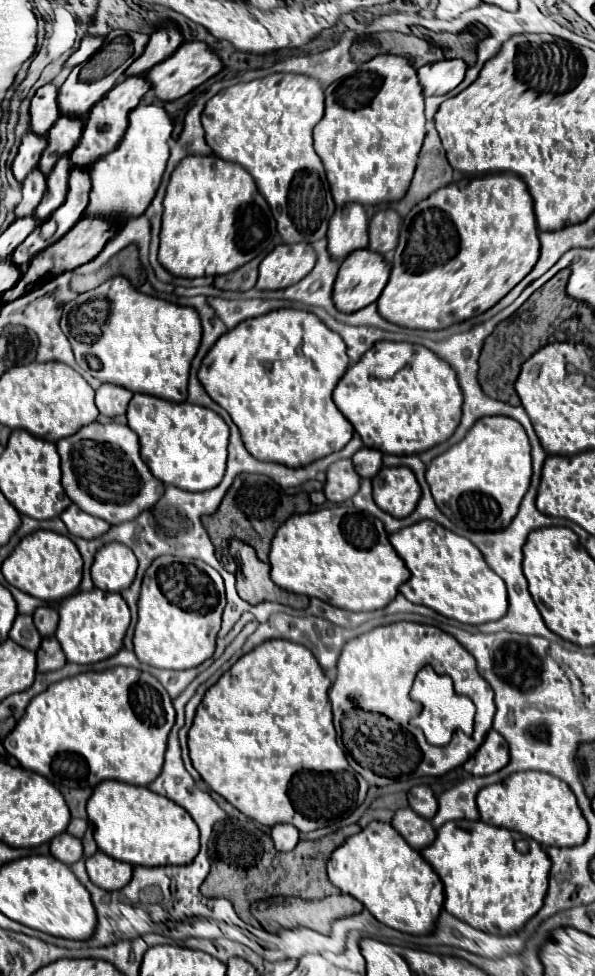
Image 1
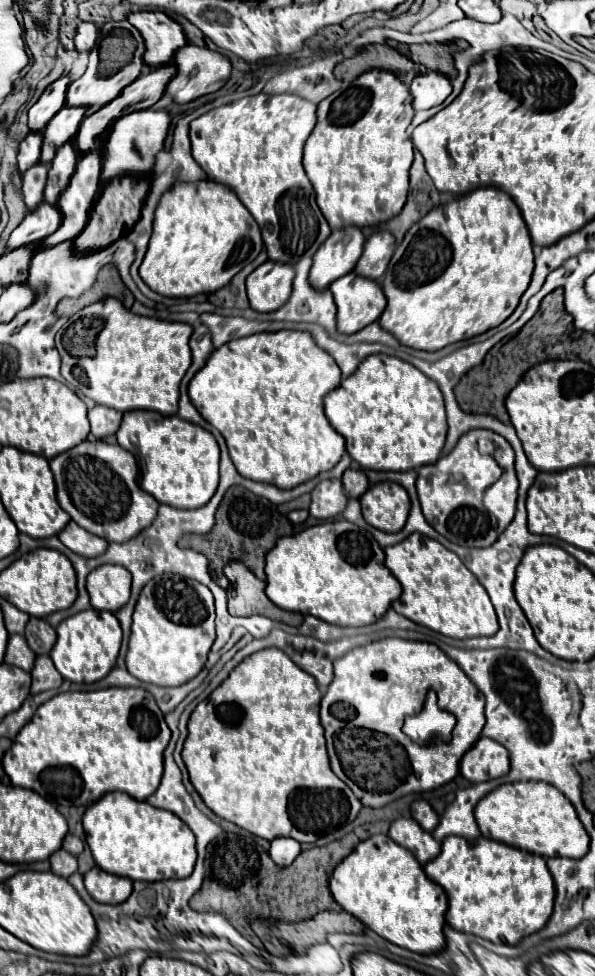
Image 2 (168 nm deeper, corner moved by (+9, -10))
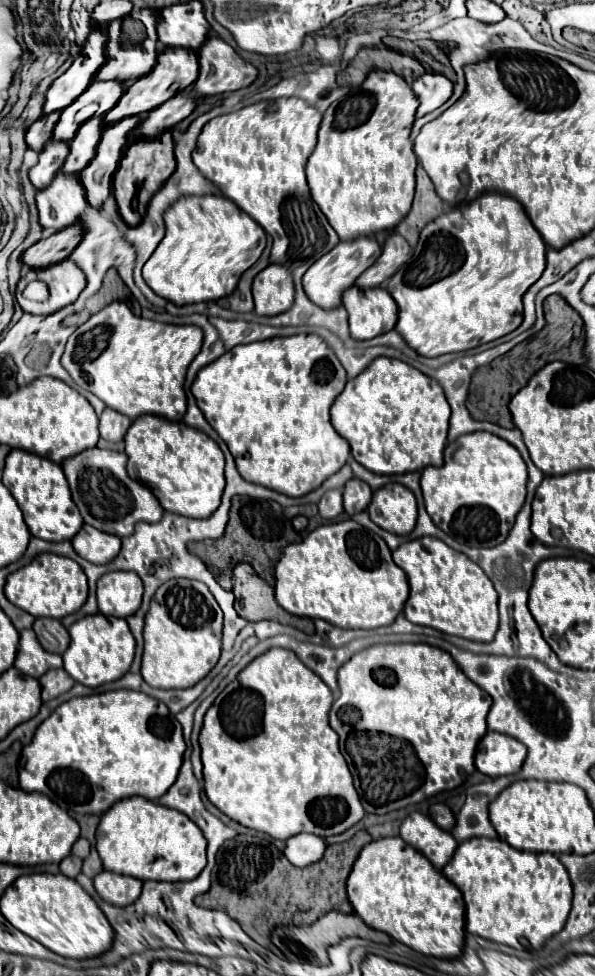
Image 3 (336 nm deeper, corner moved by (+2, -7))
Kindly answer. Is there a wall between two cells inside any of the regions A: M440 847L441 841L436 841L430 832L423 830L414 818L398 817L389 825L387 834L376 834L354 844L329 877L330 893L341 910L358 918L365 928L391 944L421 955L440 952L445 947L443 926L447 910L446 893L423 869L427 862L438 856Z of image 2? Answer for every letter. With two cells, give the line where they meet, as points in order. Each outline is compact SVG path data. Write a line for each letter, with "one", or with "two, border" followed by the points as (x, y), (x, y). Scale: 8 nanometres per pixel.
A: two, border (386, 834), (399, 845), (405, 847), (422, 867)

